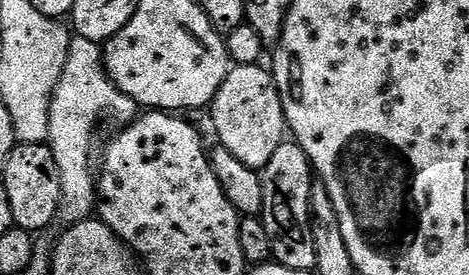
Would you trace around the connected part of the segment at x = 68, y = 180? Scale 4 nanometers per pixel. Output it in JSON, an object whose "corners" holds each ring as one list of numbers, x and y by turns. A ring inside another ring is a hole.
{"corners":[[71,36,66,65,62,77,50,99,51,123,49,124,48,147,55,155,59,167,61,184,61,212,59,221,68,227,78,221,90,220,97,200,97,177,95,176,95,153,93,157,93,136,101,121,101,112,113,109,121,123,128,123,138,116,139,106,131,95,123,95,119,87,105,74,105,51,100,41,86,37]]}

